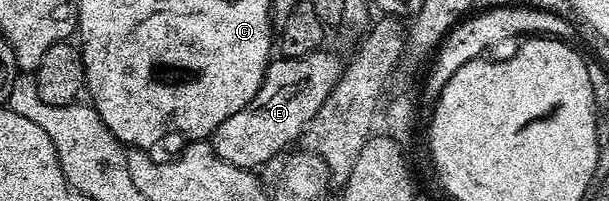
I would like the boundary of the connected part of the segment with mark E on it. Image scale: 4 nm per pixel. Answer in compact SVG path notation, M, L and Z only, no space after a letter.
M322 48L302 58L278 57L270 61L256 96L243 109L235 112L235 116L227 116L227 120L223 120L223 124L213 131L211 145L215 153L227 160L227 164L253 170L257 166L264 167L277 153L296 143L306 133L323 100L327 100L341 79L343 62L328 54L327 50Z

